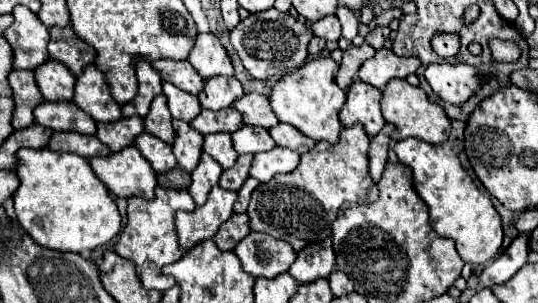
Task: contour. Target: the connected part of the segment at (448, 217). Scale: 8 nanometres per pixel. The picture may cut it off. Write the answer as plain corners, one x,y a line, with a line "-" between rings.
401,139
397,141
395,149
393,149
399,157
399,161
407,167
411,167
413,171
413,187
417,191
417,195
425,201
425,205
429,207
429,217
435,217
431,221
431,227
437,235
453,239
457,243
457,253
461,255
461,259
465,263
471,265
485,265
489,263
503,241
503,229
501,229
501,217
495,211
491,199
479,191
479,187
473,183
473,179
467,175
467,171
461,167
459,157
451,151
451,147
447,145
431,145
431,143
423,143
419,139

